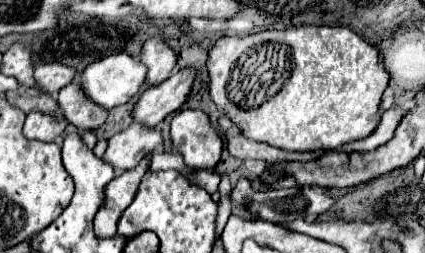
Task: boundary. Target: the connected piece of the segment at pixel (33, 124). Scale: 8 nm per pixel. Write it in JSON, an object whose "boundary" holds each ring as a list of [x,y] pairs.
{"boundary":[[[41,112],[27,114],[23,126],[23,134],[27,136],[27,140],[39,140],[39,142],[53,142],[65,130],[67,130],[67,120],[59,120],[57,116],[47,116]]]}

